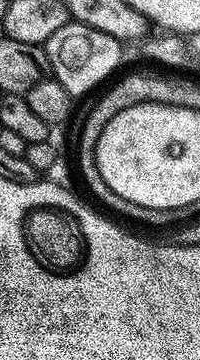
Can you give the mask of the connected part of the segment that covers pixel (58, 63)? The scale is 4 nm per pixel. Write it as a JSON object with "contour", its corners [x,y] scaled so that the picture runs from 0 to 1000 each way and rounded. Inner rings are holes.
{"contour":[[[355,53],[230,111],[220,133],[245,200],[265,222],[295,225],[320,253],[350,258],[355,272],[390,275],[460,256],[505,225],[545,228],[595,200],[585,192],[620,181],[610,122],[480,75]]]}

